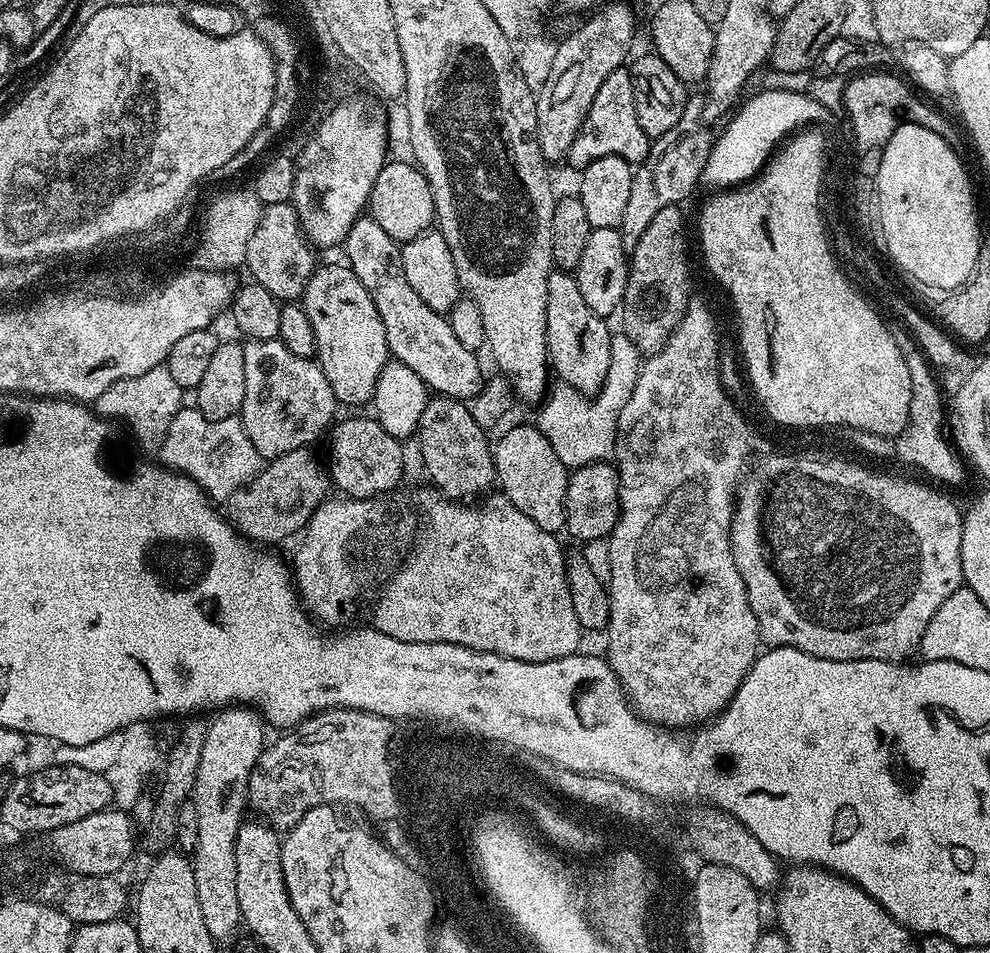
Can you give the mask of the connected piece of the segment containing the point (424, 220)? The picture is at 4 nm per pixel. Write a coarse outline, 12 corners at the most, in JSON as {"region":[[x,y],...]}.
{"region":[[384,163],[367,211],[398,242],[436,218],[415,163]]}

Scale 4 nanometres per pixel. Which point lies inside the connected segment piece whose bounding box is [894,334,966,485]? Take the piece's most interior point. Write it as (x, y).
(924, 443)

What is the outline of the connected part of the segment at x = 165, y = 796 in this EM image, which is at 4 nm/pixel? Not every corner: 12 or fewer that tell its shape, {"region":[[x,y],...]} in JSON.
{"region":[[191,719],[168,754],[140,848],[169,851],[195,791],[207,725]]}

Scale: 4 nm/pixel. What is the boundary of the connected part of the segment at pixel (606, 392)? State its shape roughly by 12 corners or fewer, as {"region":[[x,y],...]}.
{"region":[[613,335],[593,397],[553,383],[535,427],[550,443],[615,445],[642,354]]}

